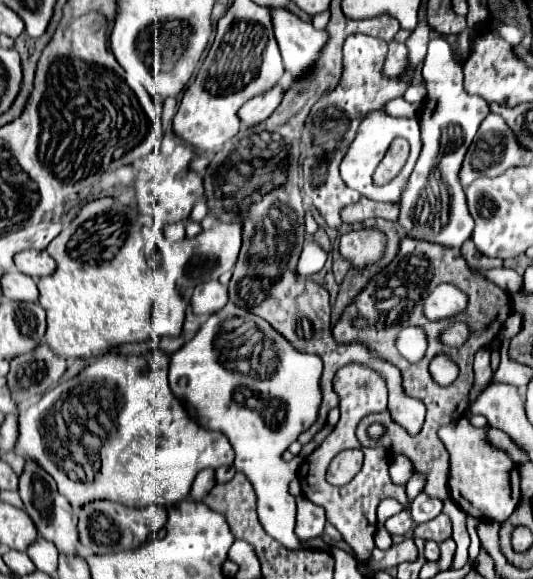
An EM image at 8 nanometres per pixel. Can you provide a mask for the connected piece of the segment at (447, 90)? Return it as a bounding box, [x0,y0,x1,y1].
[399,37,489,247]

